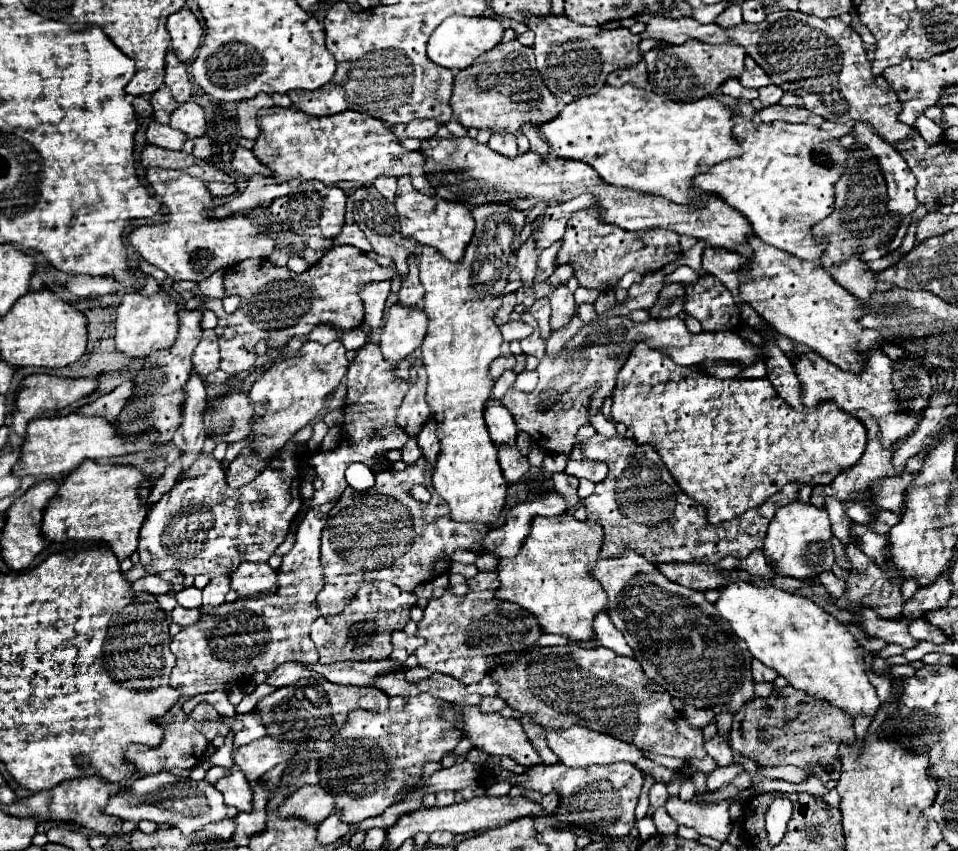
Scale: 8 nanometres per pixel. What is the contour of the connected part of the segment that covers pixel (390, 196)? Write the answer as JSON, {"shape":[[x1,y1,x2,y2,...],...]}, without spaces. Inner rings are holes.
{"shape":[[378,178,378,182,374,182,374,188,388,200,394,202,396,198,396,178]]}

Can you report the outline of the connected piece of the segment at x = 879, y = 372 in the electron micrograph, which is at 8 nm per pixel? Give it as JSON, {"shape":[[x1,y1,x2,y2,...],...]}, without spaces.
{"shape":[[794,342,794,352,796,352,796,360,794,360,794,368,796,374,802,382,802,402,808,408,816,408,822,402,836,402,840,410,854,414,856,410,868,410,874,418,882,418,882,420,890,420,892,426,880,426,882,428,882,446,884,448,894,448,894,444,906,436,910,436,918,422,922,420,922,414,908,414,908,410,904,406,900,406,894,388,892,388,892,360,882,352,882,350,870,350,868,358,866,358,866,366,862,374,854,374,854,372,846,372,840,370,838,366,830,364,828,360,824,360,822,356,818,356,816,352,812,352,810,348,796,344]]}

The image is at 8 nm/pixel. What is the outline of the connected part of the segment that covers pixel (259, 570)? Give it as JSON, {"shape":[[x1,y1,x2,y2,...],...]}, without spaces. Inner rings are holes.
{"shape":[[242,562,242,566,230,574,230,588,236,590,240,598,272,594,276,592,276,572,268,564]]}

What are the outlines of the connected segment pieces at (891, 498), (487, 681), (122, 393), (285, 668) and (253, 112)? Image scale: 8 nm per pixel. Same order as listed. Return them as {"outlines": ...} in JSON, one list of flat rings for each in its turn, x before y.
{"outlines":[[[906,472,902,476,894,476,894,478,884,478,878,494,874,494,874,504,878,508,886,508,894,514,902,514,904,502,906,502,906,490,908,490,912,478,914,478,914,474,910,474,910,472]],[[484,676,478,684,470,684,470,686,466,686,466,688,468,688,468,692,478,692,478,694,482,694,482,696,494,696,496,690,498,690,498,684,494,682,494,678]],[[130,380,122,382,110,394,100,396,98,400,94,400,90,404,84,404,76,412,84,414,84,416,100,416,100,418,106,418,108,422,114,422,116,414,122,410,122,406,126,406,126,398,130,398]],[[290,662,290,664,282,664,278,666,272,674,268,674,266,684,274,686,274,688,282,688,282,686,290,686,294,682,298,682,300,678,308,678,308,676,318,676,310,670,306,670,302,664,298,662]],[[258,94,258,98,250,98,246,102,238,102,238,124,242,130,242,136,256,140,258,136,258,124,256,124,256,116,260,108,272,108,274,102,270,96,266,94]]]}

